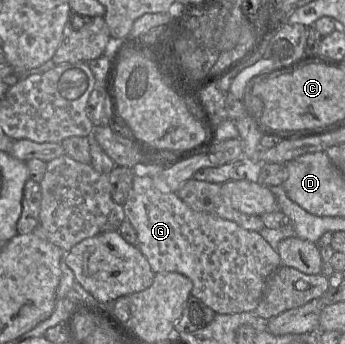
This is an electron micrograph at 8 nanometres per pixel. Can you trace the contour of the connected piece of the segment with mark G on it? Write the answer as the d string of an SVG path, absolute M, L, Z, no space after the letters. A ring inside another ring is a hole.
M134 175L133 186L123 209L137 232L138 248L153 272L185 275L193 283L191 295L216 313L255 311L268 279L282 266L278 252L259 232L191 209L177 193L164 193L157 189L151 176Z

